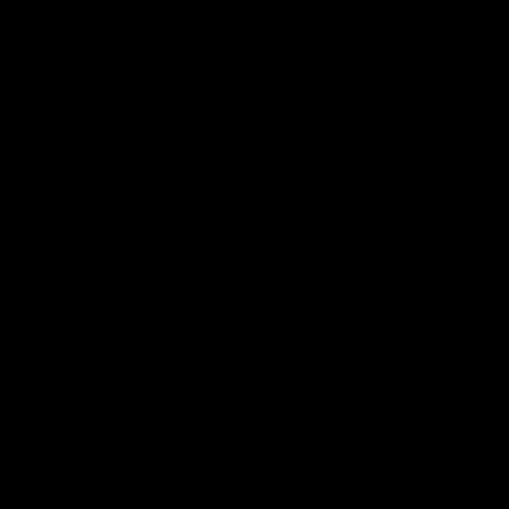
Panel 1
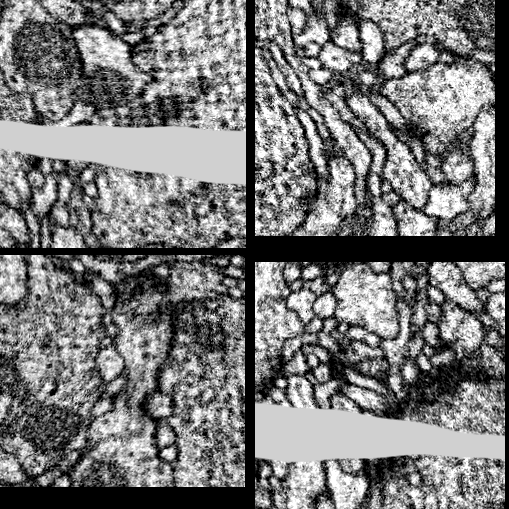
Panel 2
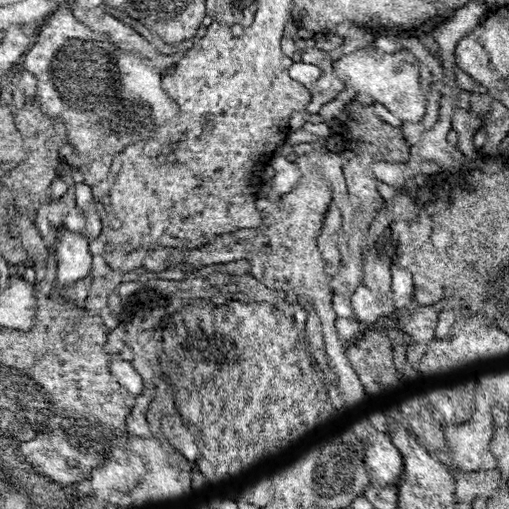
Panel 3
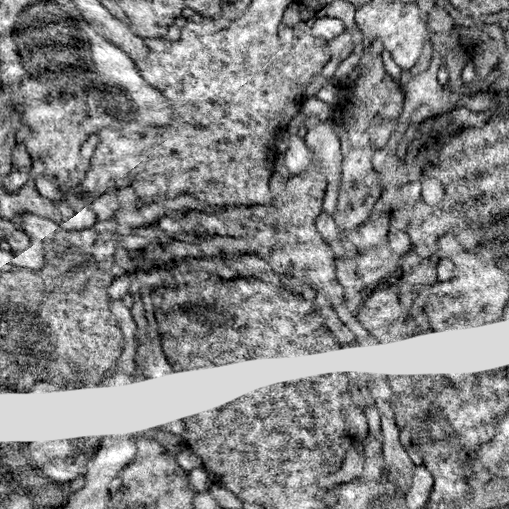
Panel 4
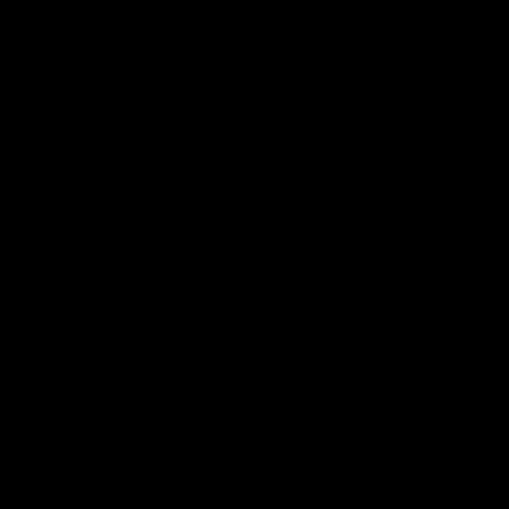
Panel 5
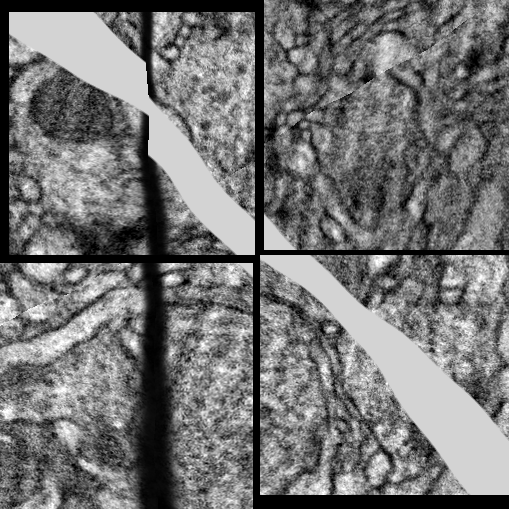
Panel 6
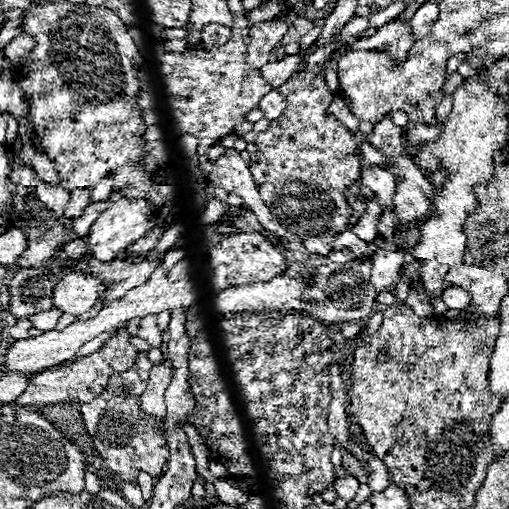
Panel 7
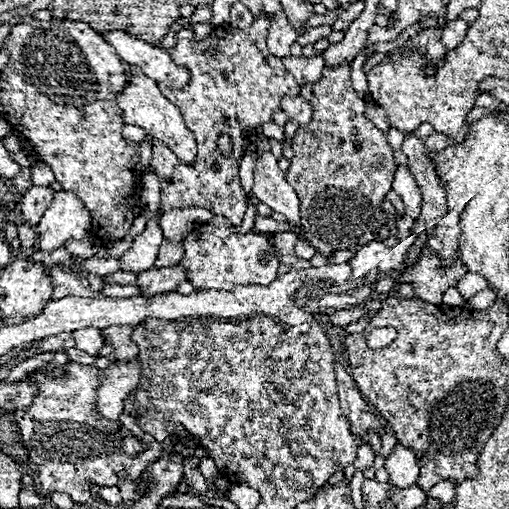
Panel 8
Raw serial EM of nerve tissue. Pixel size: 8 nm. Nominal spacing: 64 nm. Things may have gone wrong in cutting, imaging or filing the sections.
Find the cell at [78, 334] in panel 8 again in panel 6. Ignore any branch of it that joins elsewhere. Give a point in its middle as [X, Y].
[133, 342]

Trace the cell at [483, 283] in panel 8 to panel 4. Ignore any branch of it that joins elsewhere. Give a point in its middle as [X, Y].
[446, 267]

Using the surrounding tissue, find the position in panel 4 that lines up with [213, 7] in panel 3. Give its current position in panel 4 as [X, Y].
[194, 0]

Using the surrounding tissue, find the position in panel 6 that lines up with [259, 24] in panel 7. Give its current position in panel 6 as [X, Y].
[283, 4]

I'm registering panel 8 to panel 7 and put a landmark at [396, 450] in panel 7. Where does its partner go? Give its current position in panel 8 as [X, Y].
[406, 416]

